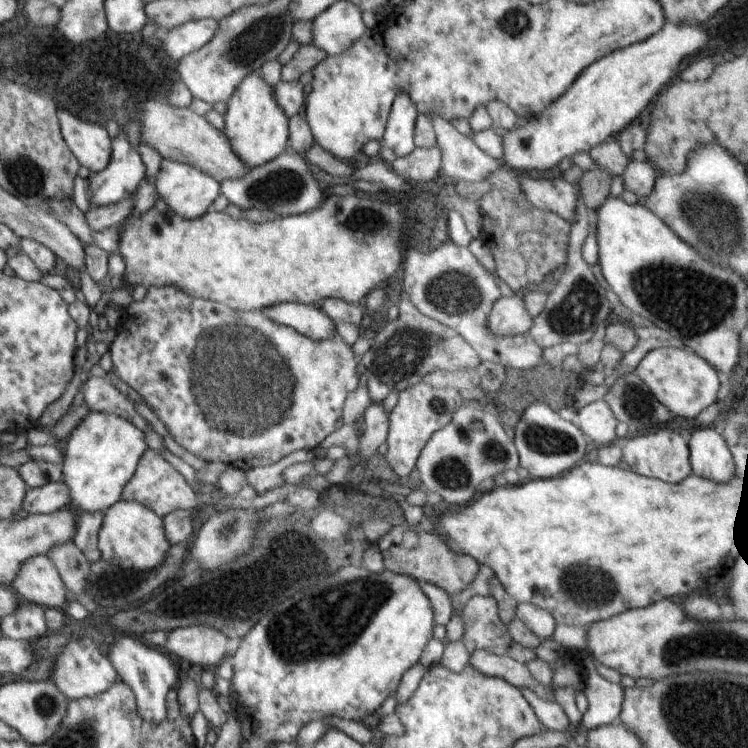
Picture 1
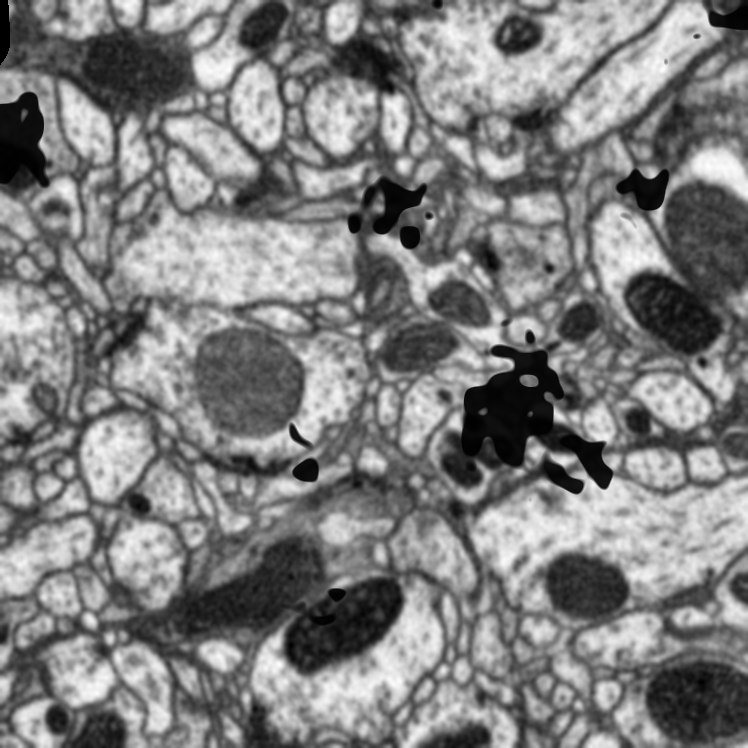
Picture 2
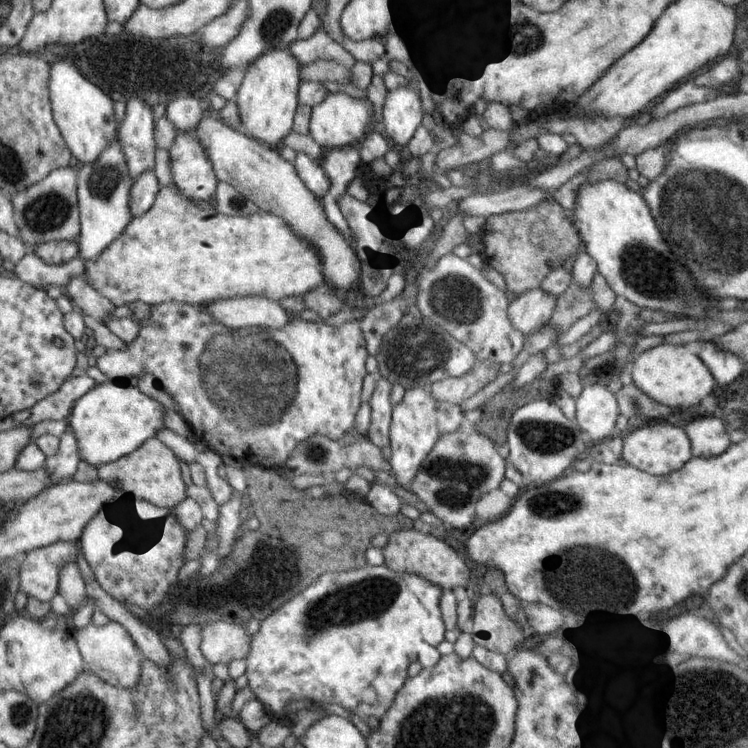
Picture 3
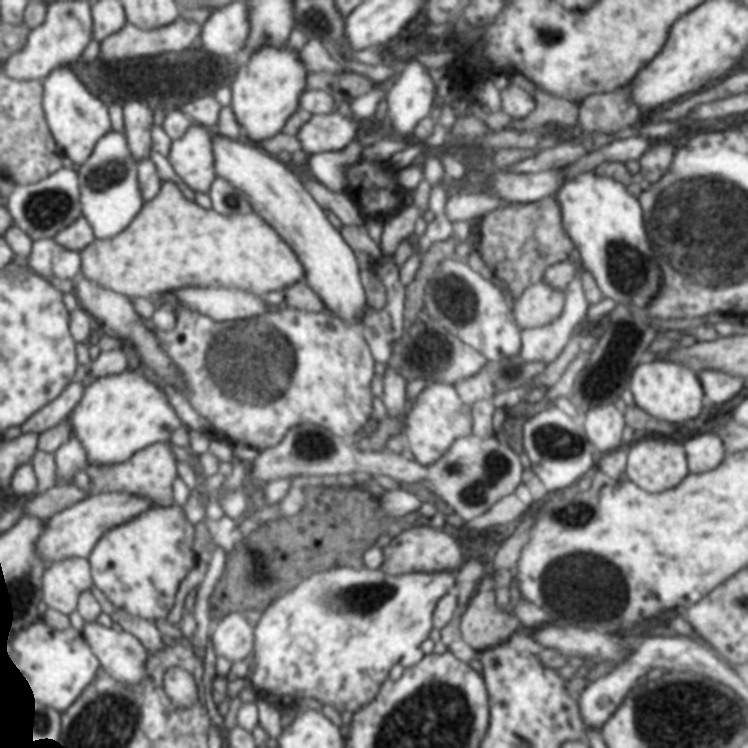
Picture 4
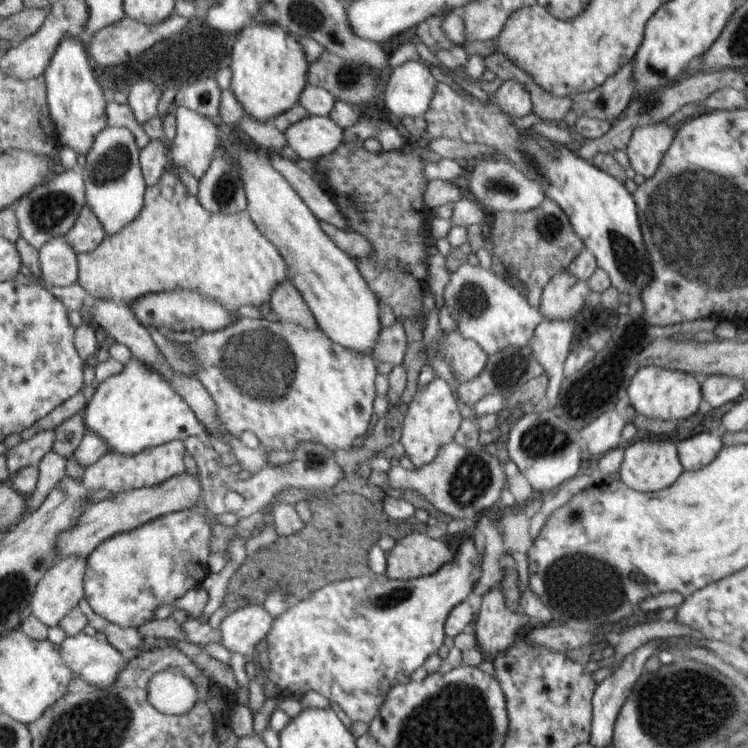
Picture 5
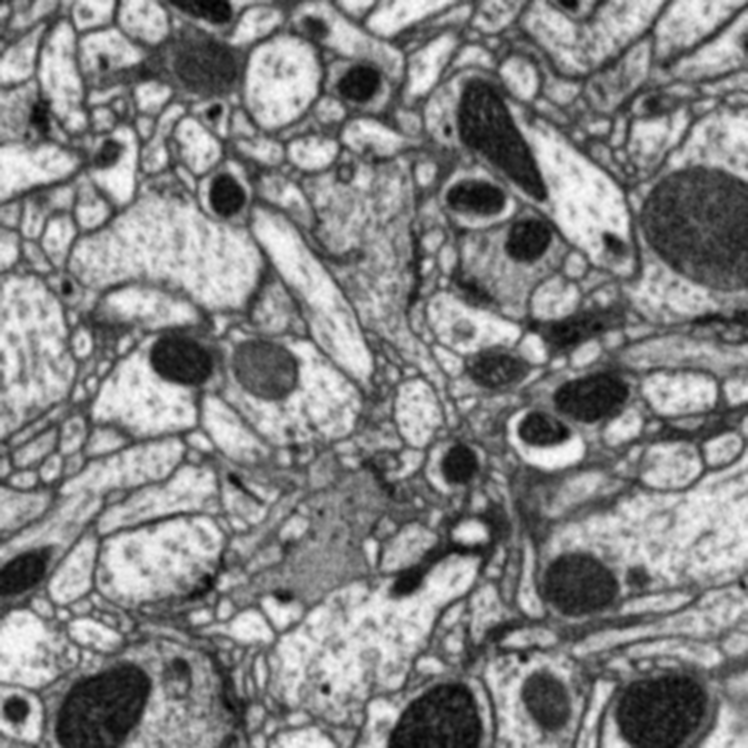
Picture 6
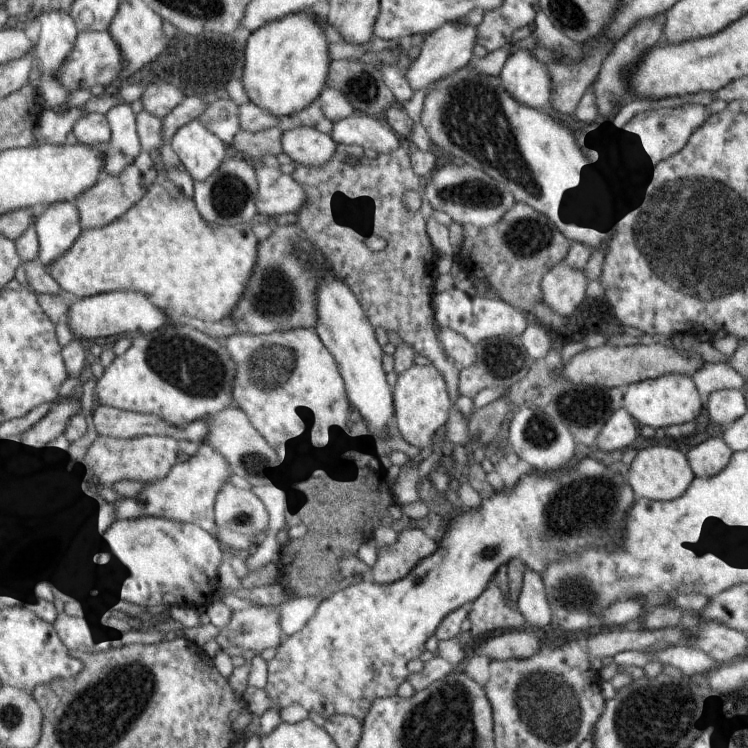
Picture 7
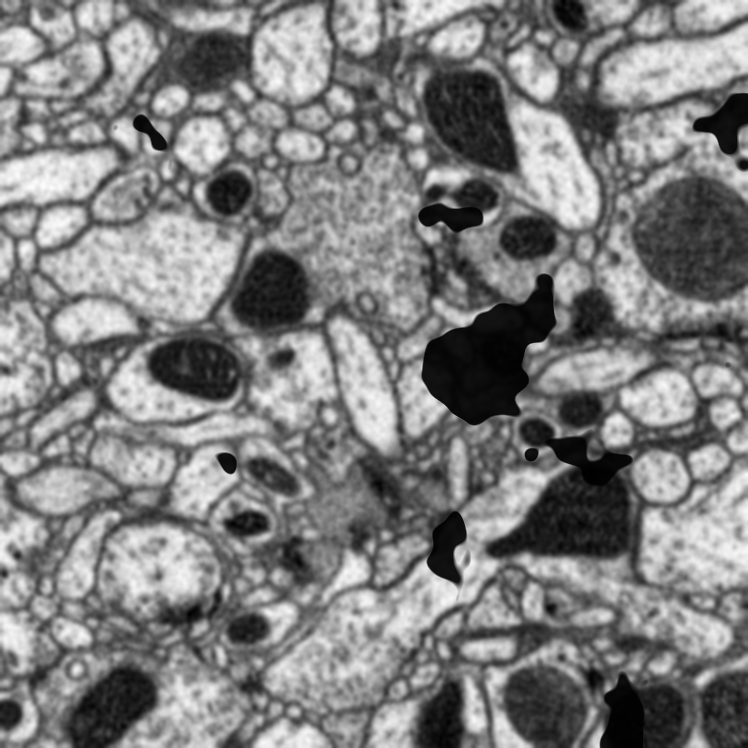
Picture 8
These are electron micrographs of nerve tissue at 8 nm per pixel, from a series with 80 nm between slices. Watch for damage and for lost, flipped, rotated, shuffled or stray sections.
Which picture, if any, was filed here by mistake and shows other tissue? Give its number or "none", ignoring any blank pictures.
none

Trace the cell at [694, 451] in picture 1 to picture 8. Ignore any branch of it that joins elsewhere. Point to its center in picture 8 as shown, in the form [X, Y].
[708, 462]

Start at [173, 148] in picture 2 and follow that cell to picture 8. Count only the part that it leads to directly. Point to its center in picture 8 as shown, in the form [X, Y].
[202, 143]

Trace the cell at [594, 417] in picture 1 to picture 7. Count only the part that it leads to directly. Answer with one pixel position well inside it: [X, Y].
[619, 432]

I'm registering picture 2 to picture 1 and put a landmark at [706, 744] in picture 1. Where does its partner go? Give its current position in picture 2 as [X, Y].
[700, 731]

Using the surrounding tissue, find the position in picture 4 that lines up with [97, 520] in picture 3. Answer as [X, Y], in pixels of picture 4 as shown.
[102, 538]

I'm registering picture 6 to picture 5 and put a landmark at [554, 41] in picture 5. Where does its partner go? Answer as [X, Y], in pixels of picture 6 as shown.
[556, 29]

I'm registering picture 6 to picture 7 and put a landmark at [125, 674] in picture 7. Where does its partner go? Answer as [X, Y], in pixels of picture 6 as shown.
[128, 670]

